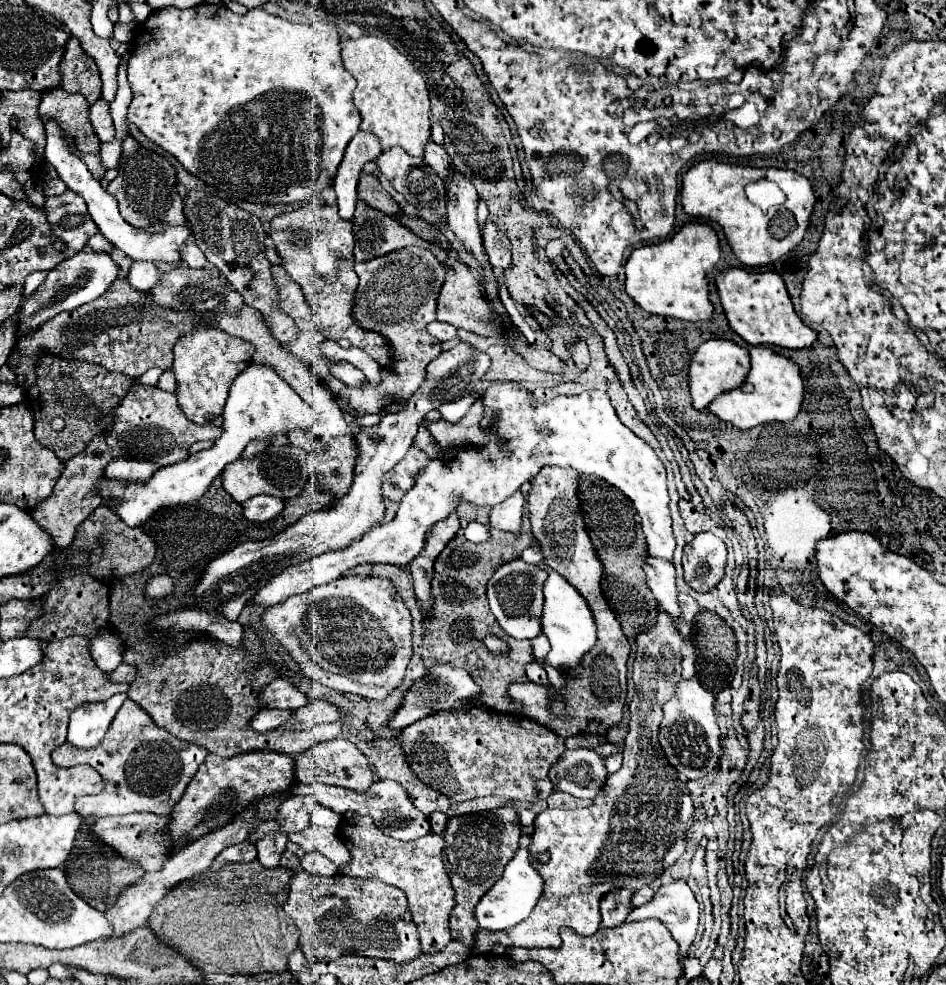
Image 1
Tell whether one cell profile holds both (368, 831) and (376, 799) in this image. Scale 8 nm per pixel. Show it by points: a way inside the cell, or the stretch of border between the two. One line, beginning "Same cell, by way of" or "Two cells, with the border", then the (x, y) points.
Two cells, with the border (341, 815), (354, 811), (364, 816), (371, 816), (376, 826), (384, 834), (393, 836), (396, 840), (414, 841), (423, 837)

